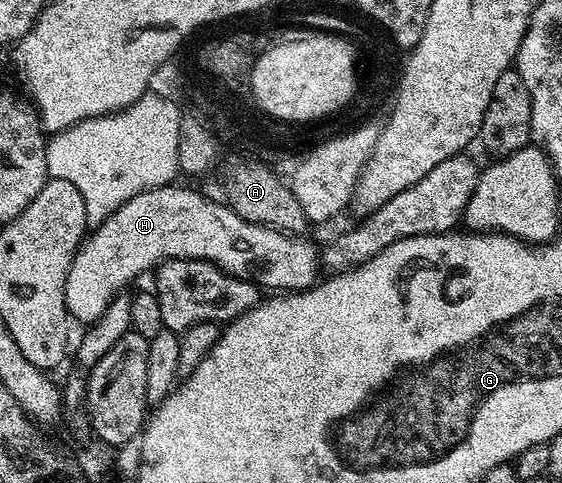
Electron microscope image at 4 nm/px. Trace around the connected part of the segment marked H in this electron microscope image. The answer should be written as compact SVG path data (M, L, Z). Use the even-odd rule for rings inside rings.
M166 186L163 188L148 188L143 194L135 194L129 201L123 202L121 206L110 214L106 220L94 227L92 231L84 238L84 243L78 249L71 264L70 276L66 280L66 306L70 317L74 321L82 320L82 325L88 326L107 310L110 302L115 299L118 293L128 289L128 284L132 282L136 276L141 276L145 271L156 269L164 260L210 260L217 264L218 267L224 268L226 271L233 272L234 275L240 276L243 280L252 280L254 284L262 289L273 288L269 290L284 290L286 293L299 292L307 288L312 288L318 283L317 268L319 269L319 248L316 248L309 240L301 240L300 235L289 235L283 232L276 232L274 228L268 228L262 224L252 224L250 220L239 218L236 213L225 208L217 208L218 204L209 204L209 200L203 199L203 194L197 192L194 188L179 188L176 186Z

